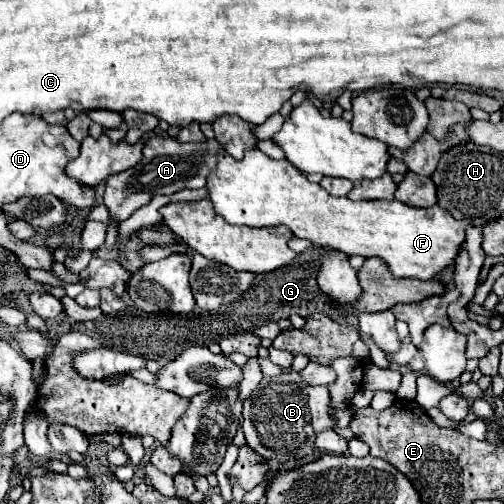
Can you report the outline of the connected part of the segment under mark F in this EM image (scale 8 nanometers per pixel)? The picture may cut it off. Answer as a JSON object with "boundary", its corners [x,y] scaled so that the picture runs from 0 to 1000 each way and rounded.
{"boundary":[[[448,298],[433,302],[433,325],[409,353],[413,397],[425,405],[429,425],[437,425],[452,444],[496,448],[496,452],[536,452],[563,444],[591,472],[615,476],[623,488],[643,488],[675,496],[683,504],[710,504],[722,512],[758,512],[776,540],[792,550],[851,556],[877,532],[901,520],[909,492],[921,476],[921,452],[929,444],[901,437],[873,409],[857,413],[817,413],[790,397],[718,397],[702,401],[694,393],[663,393],[639,377],[635,365],[611,361],[611,353],[591,341],[571,317],[544,317],[516,298],[488,298],[480,317],[464,317]]]}

